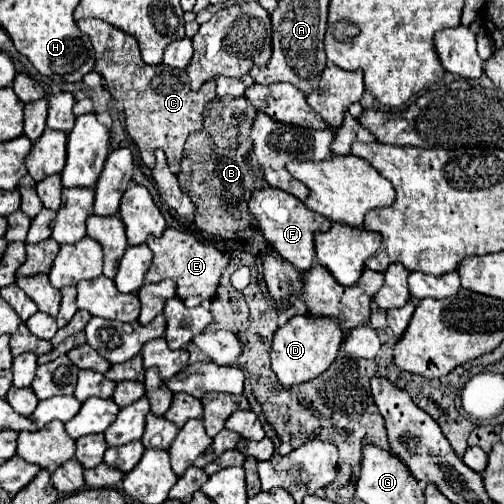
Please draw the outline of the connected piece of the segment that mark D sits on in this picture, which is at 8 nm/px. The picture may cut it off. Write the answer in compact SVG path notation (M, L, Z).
M294 316L282 328L276 330L272 342L272 370L276 372L280 384L284 388L310 382L328 370L328 366L336 360L336 354L344 342L346 334L334 318L322 316Z

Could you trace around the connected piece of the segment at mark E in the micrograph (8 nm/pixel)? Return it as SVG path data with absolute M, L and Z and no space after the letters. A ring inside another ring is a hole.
M166 228L160 238L148 238L146 244L154 252L154 260L146 274L146 282L160 282L160 280L172 278L178 284L176 294L184 300L184 304L188 308L200 306L202 302L214 298L220 276L230 262L228 254L222 254L214 246L206 246L206 244L198 242L194 236L180 232L176 228Z

